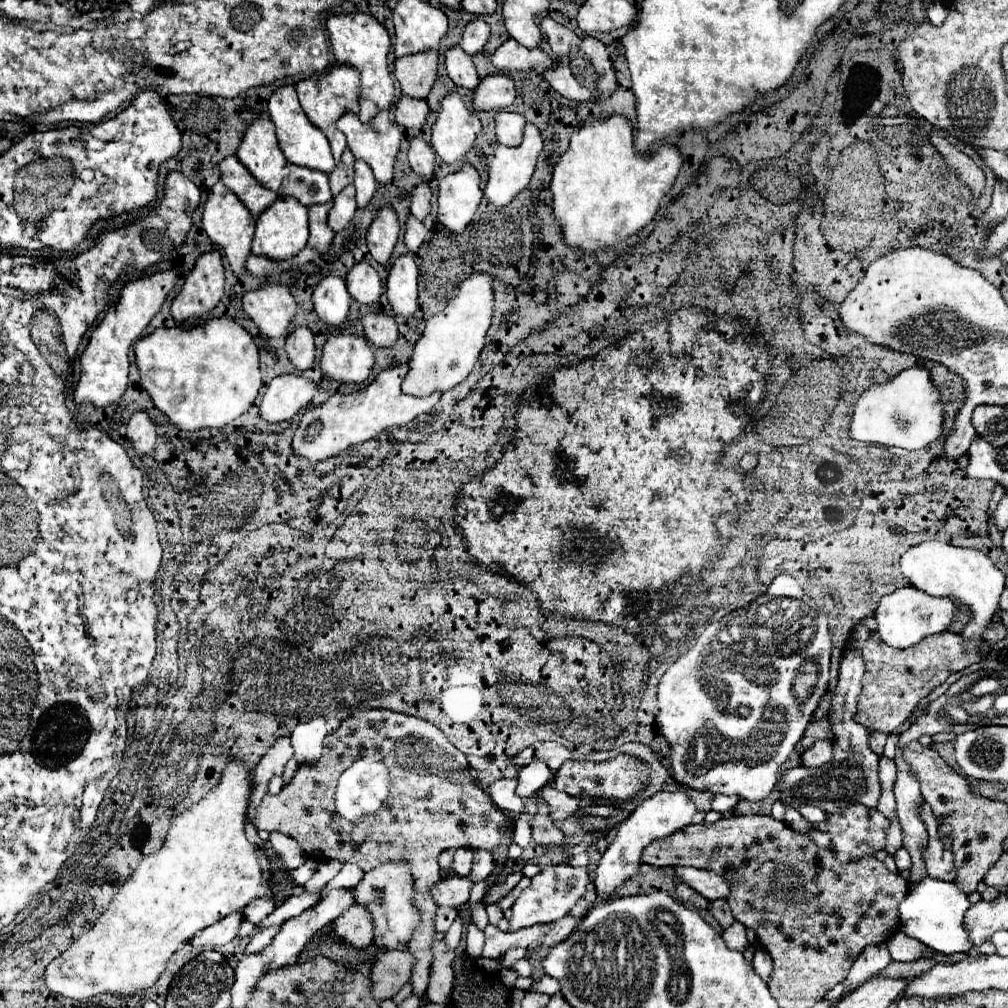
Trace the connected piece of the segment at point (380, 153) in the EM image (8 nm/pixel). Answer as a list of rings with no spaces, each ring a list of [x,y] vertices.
[[[381,111],[379,117],[375,117],[371,123],[363,125],[359,121],[359,117],[355,117],[353,113],[345,113],[339,121],[337,121],[337,129],[341,133],[345,133],[347,137],[347,145],[351,149],[351,153],[355,155],[355,159],[361,159],[365,161],[377,183],[379,185],[387,185],[393,181],[393,169],[395,169],[395,159],[397,159],[397,153],[399,153],[399,147],[401,147],[401,139],[403,139],[403,131],[391,123],[389,119],[389,111]]]

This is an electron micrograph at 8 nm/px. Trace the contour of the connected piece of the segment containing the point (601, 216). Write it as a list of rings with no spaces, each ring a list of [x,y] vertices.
[[[611,115],[605,119],[587,121],[571,135],[569,149],[561,155],[557,165],[553,167],[551,193],[553,193],[553,215],[559,223],[563,241],[569,247],[581,251],[583,257],[597,259],[597,253],[605,247],[615,247],[625,243],[631,235],[639,233],[645,225],[649,225],[659,209],[661,199],[673,187],[673,181],[681,169],[681,153],[677,147],[665,145],[651,157],[643,157],[637,153],[633,145],[633,125],[623,115]]]

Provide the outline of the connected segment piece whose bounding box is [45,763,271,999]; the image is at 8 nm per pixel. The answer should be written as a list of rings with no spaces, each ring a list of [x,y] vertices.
[[[229,763],[221,783],[209,791],[199,803],[175,817],[167,839],[159,853],[149,855],[139,863],[135,873],[127,879],[121,891],[113,897],[111,905],[97,919],[97,923],[79,937],[63,955],[53,959],[45,969],[47,987],[53,993],[67,995],[71,999],[91,999],[99,993],[133,995],[137,989],[151,987],[167,967],[171,955],[181,943],[189,941],[197,931],[221,921],[233,911],[243,909],[257,897],[263,897],[271,883],[263,879],[261,865],[255,849],[245,839],[245,815],[251,791],[251,777],[241,763]]]

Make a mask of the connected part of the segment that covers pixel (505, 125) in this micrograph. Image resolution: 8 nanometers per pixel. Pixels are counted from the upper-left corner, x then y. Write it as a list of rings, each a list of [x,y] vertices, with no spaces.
[[[501,111],[495,119],[497,127],[497,141],[507,147],[517,147],[523,141],[523,129],[525,129],[525,117],[509,111]]]

